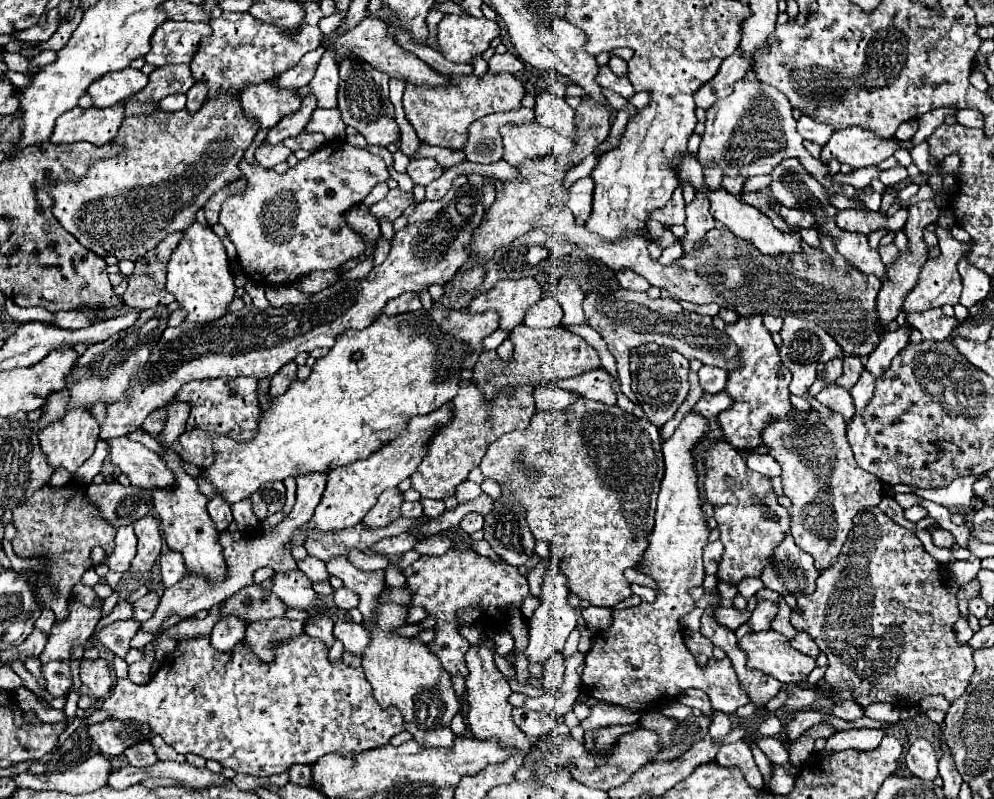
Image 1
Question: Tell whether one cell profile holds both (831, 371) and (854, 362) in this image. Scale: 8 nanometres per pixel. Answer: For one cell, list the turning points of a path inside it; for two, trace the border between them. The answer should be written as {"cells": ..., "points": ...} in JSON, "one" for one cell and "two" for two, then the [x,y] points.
{"cells":"two","points":[[835,383],[835,381],[842,375],[843,357]]}

